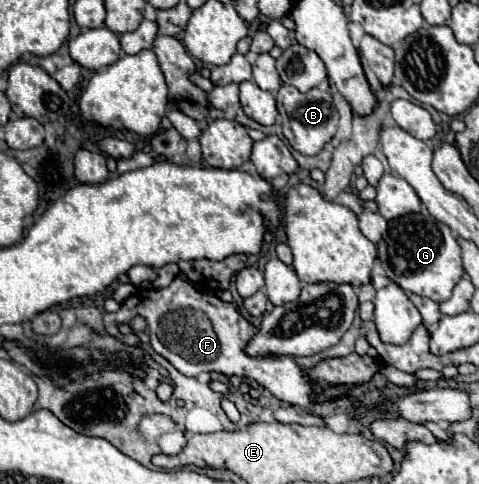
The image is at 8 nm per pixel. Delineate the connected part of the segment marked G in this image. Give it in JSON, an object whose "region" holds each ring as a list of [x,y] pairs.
{"region":[[[429,212],[407,214],[389,222],[387,232],[377,244],[379,260],[389,276],[389,280],[397,282],[403,290],[419,296],[433,298],[435,302],[445,302],[453,292],[453,286],[463,278],[461,264],[461,248],[457,238],[451,234],[449,226],[437,222]]]}

